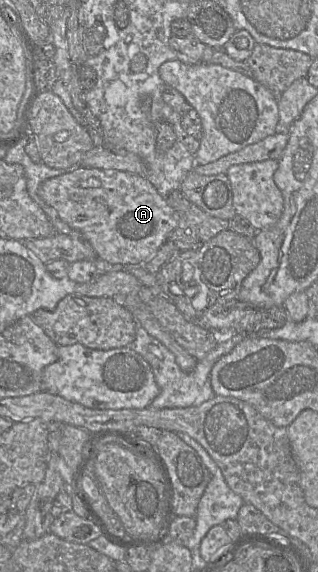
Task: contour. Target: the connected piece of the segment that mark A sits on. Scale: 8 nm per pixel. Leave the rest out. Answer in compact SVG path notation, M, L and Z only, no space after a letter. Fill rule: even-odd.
M78 166L44 181L38 188L38 195L90 244L97 259L107 266L143 265L177 227L173 208L151 182L145 176L126 171ZM89 178L97 179L99 186L80 186L80 181Z

